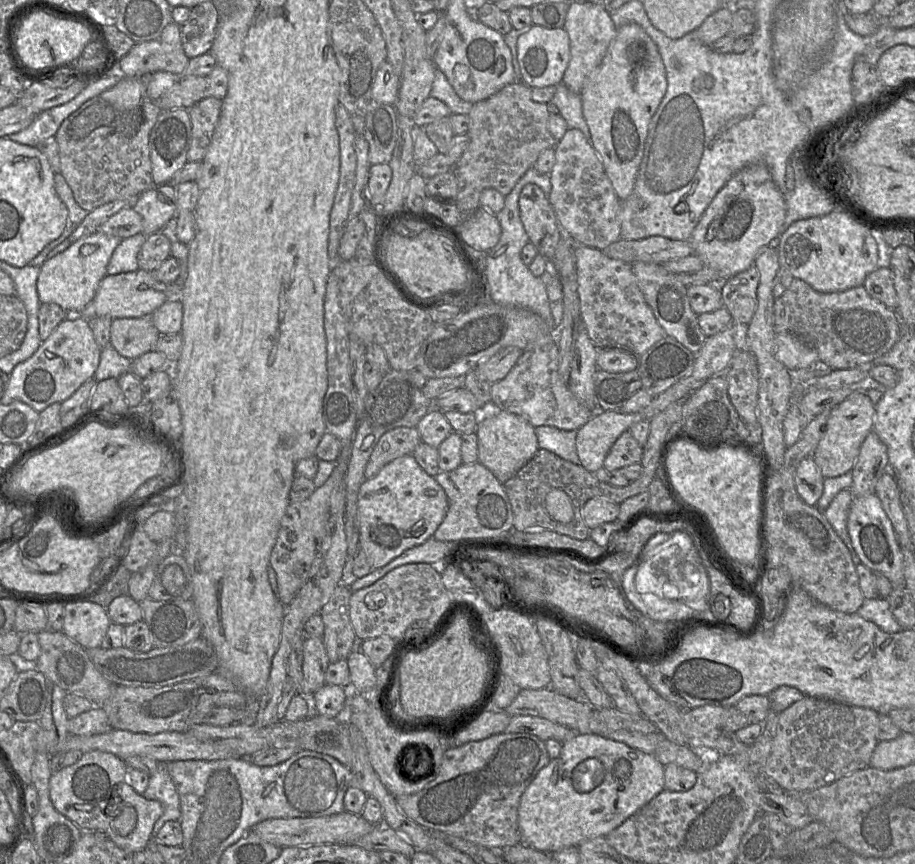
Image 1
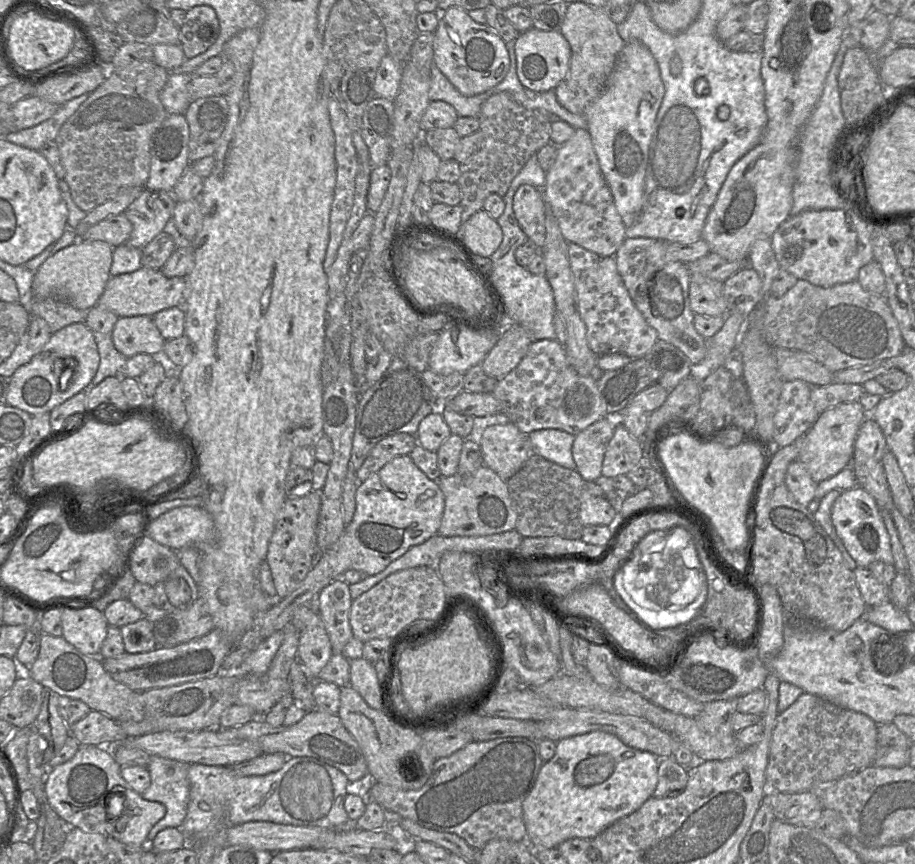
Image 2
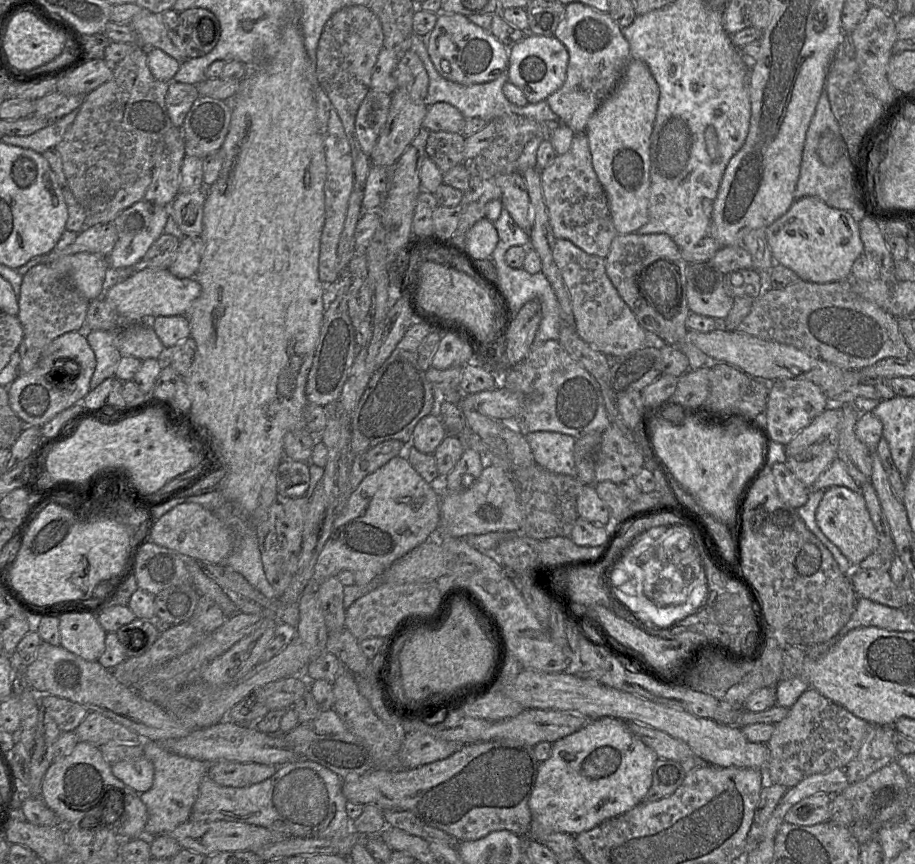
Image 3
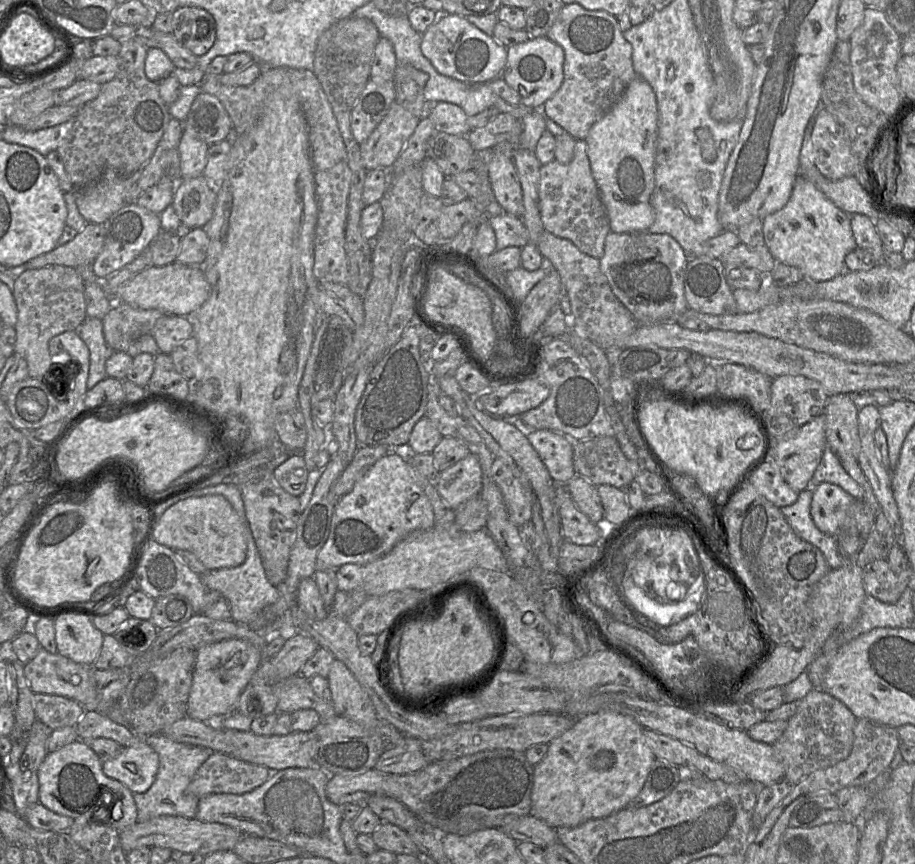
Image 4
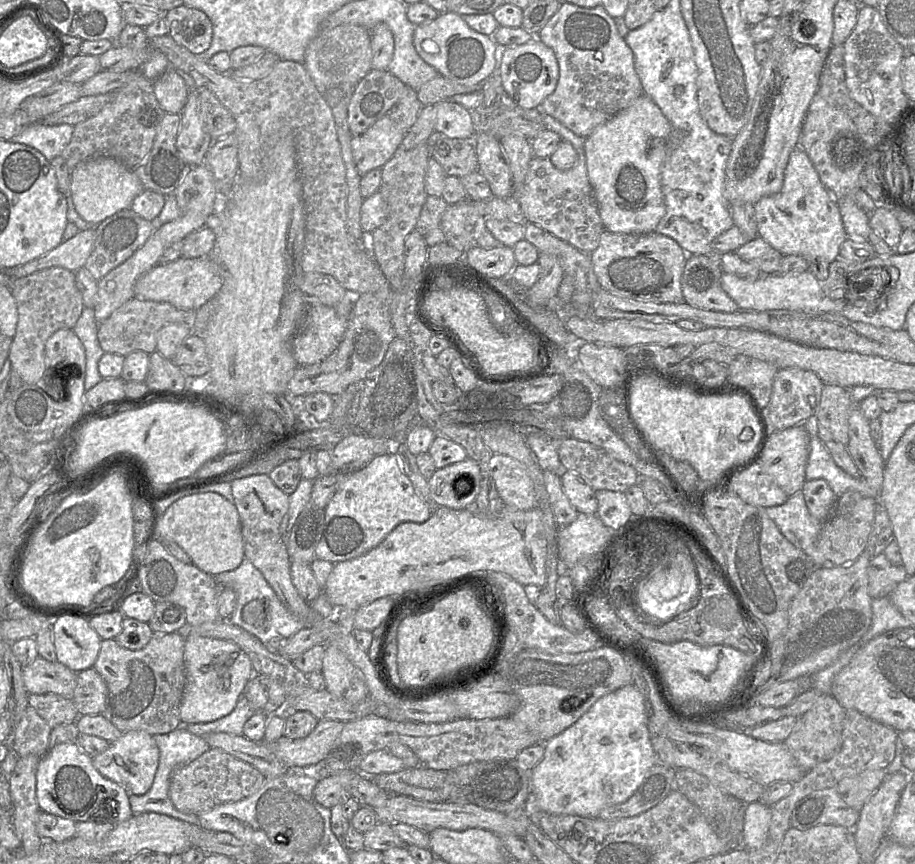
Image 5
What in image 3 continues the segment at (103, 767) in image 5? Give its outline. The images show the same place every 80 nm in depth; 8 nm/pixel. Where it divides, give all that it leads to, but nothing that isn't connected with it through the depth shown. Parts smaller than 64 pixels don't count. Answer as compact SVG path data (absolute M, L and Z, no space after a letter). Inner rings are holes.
M144 755L111 765L113 775L141 794L148 791L154 781L154 765Z

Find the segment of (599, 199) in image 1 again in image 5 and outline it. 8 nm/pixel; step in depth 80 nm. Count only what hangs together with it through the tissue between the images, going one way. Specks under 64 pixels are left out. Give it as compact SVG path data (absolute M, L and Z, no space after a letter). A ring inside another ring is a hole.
M584 153L578 156L572 168L564 171L555 168L550 158L533 157L517 201L526 222L541 227L586 254L598 247L605 227L589 182Z

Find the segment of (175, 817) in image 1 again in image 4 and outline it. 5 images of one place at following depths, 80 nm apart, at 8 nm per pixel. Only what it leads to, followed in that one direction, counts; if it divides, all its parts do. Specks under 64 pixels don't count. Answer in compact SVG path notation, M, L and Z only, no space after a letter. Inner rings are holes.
M163 734L143 738L158 754L159 768L152 786L144 793L133 794L137 807L137 822L145 822L162 815L195 818L200 799L194 794L188 793L188 786L199 767L214 751L202 746L173 741Z

